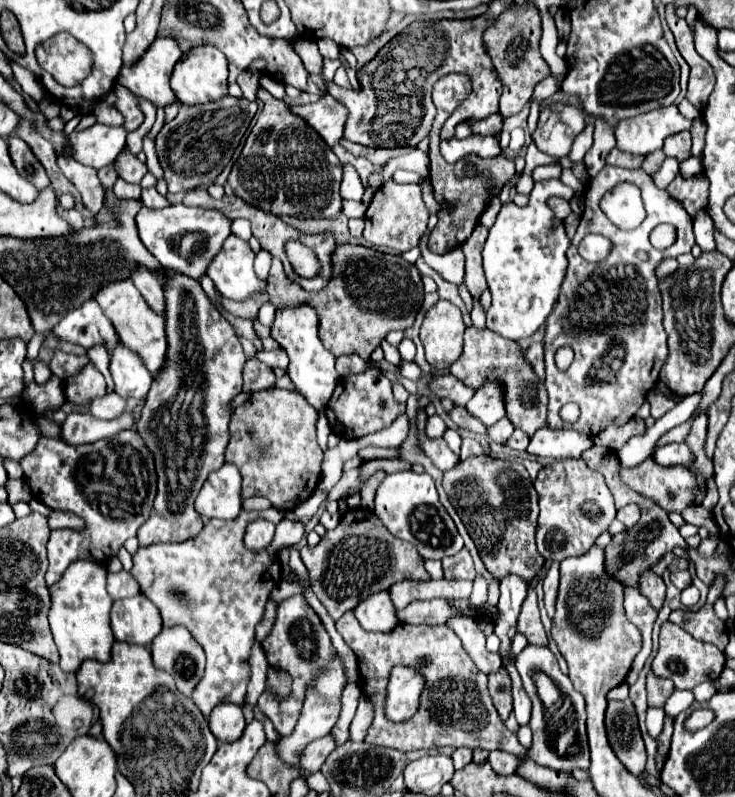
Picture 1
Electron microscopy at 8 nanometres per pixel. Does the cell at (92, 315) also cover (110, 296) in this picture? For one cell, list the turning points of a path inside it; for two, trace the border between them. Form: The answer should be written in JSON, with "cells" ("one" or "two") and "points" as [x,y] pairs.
{"cells":"two","points":[[95,298],[95,301],[100,303],[103,313],[115,326],[121,343]]}

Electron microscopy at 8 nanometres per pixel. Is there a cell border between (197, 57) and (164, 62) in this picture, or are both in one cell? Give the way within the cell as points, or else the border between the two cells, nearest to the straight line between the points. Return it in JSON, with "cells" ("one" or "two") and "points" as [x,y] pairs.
{"cells":"two","points":[[176,100],[175,94],[173,93],[173,90],[170,86],[170,78],[173,74],[175,65],[177,65],[179,59],[182,59],[184,52]]}

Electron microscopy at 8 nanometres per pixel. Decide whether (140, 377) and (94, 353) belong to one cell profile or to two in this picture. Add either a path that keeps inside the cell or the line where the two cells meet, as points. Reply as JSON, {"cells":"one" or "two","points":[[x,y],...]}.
{"cells":"two","points":[[110,356],[109,369],[111,371],[113,381],[115,381],[114,392]]}

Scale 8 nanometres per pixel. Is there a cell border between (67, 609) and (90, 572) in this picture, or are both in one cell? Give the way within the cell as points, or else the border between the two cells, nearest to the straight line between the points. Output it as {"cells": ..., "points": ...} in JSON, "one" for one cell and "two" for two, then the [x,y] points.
{"cells":"one","points":[[58,606]]}

